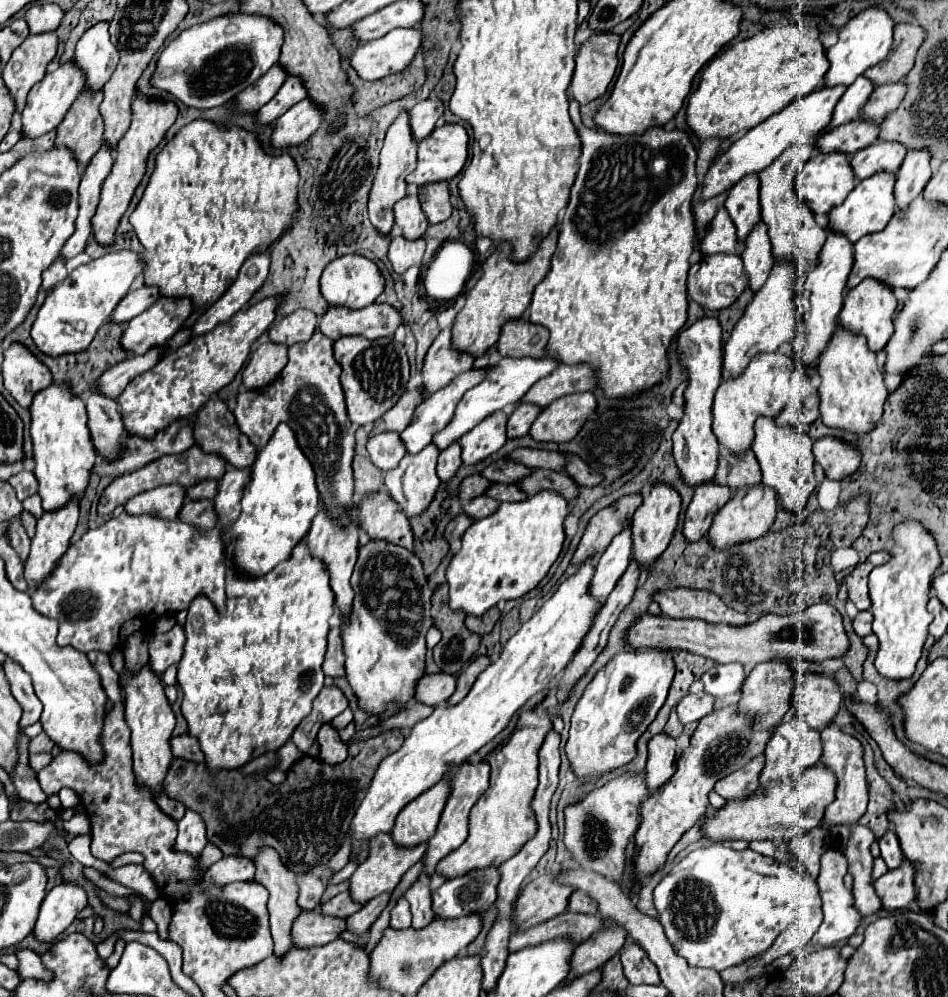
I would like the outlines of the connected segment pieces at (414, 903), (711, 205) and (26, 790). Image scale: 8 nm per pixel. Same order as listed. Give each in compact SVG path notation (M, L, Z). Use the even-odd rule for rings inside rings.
M421 874L417 878L417 882L405 892L407 902L411 904L411 912L413 912L413 922L411 926L415 930L429 926L429 922L433 922L435 914L431 910L431 890L429 890L429 876Z
M719 194L717 198L711 198L711 200L707 200L707 202L695 202L693 212L695 212L695 216L697 216L697 230L699 230L699 232L705 230L705 226L709 224L709 220L711 220L711 218L715 216L715 212L717 212L717 206L723 204L725 198L727 198L727 194Z
M21 734L21 738L19 738L19 764L17 764L15 772L11 774L11 780L13 780L17 792L23 800L33 802L33 804L47 802L47 794L39 788L39 782L35 780L37 774L29 768L27 744L29 744L29 738L25 734Z

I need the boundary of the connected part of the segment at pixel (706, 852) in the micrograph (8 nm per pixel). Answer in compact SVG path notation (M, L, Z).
M717 842L717 844L705 846L705 848L697 848L697 850L693 850L691 854L687 854L687 856L659 882L659 886L655 888L655 908L657 908L657 912L659 912L659 922L661 922L663 930L665 930L667 940L671 942L673 950L677 950L677 954L681 954L681 956L687 960L689 966L713 968L713 970L721 972L721 970L725 970L725 968L737 966L737 964L741 964L741 962L745 962L745 960L757 956L757 954L763 954L765 950L771 948L771 944L775 942L775 938L777 938L783 930L787 930L791 924L797 922L797 918L801 916L803 908L809 906L809 904L807 904L807 902L809 902L809 892L811 892L811 890L817 890L817 896L819 896L817 880L814 880L813 877L809 877L809 880L811 880L811 882L806 884L803 875L795 872L791 866L781 864L781 862L777 862L777 860L773 860L773 858L769 858L769 856L761 856L761 854L749 850L749 848L743 850L743 852L737 852L737 850L733 850L729 844Z

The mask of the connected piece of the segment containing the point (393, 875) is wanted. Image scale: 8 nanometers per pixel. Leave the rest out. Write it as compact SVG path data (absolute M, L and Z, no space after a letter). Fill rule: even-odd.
M379 834L371 840L371 852L369 858L355 870L355 874L351 876L351 896L355 902L365 904L371 898L383 894L383 892L391 892L403 878L403 874L423 858L427 850L427 844L417 844L413 848L401 848L393 842L393 838L389 834Z

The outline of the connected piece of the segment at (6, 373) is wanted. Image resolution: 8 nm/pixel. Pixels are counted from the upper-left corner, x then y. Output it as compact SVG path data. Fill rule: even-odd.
M11 344L3 360L3 378L7 392L23 408L29 408L33 396L53 384L49 368L45 368L23 344Z

